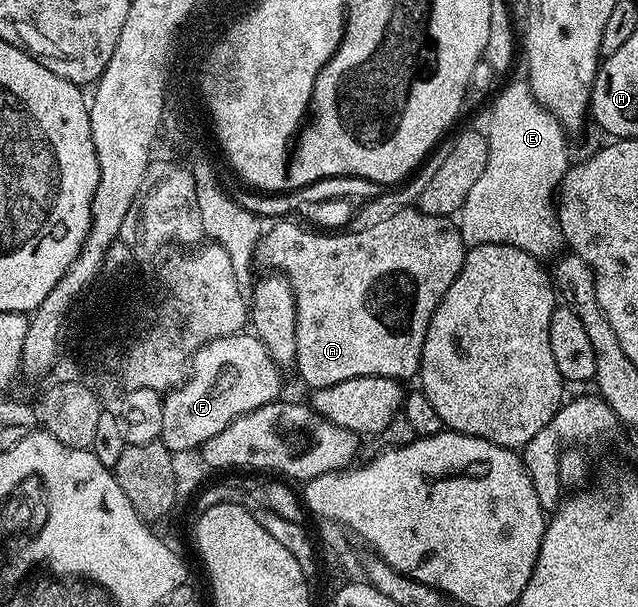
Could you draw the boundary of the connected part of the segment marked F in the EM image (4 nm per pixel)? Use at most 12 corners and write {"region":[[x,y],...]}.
{"region":[[247,331],[204,344],[163,397],[165,447],[199,449],[281,395]]}

